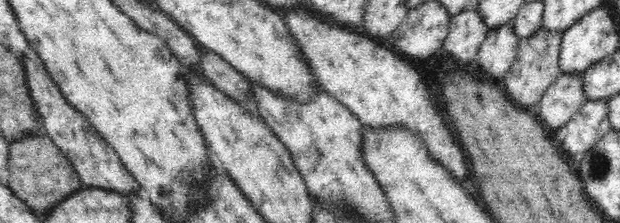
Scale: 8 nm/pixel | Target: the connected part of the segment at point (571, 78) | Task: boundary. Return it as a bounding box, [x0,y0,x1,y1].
[534,74,587,132]

